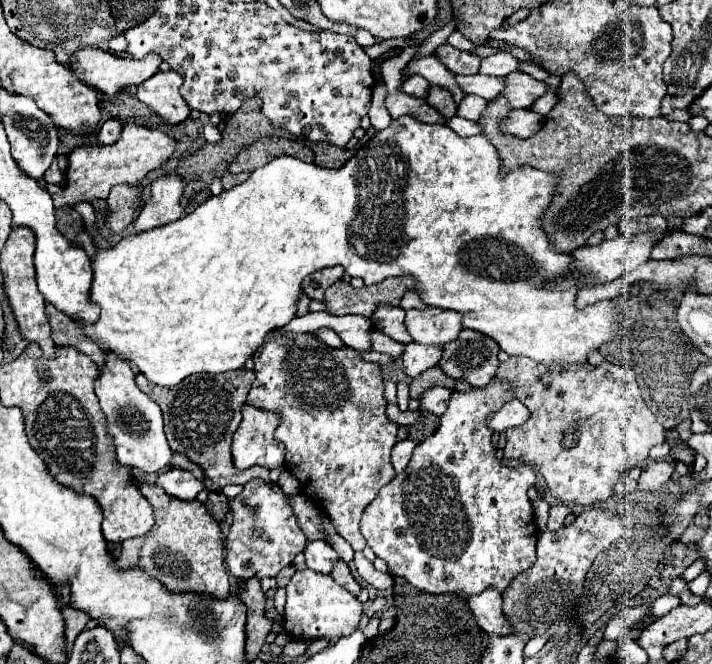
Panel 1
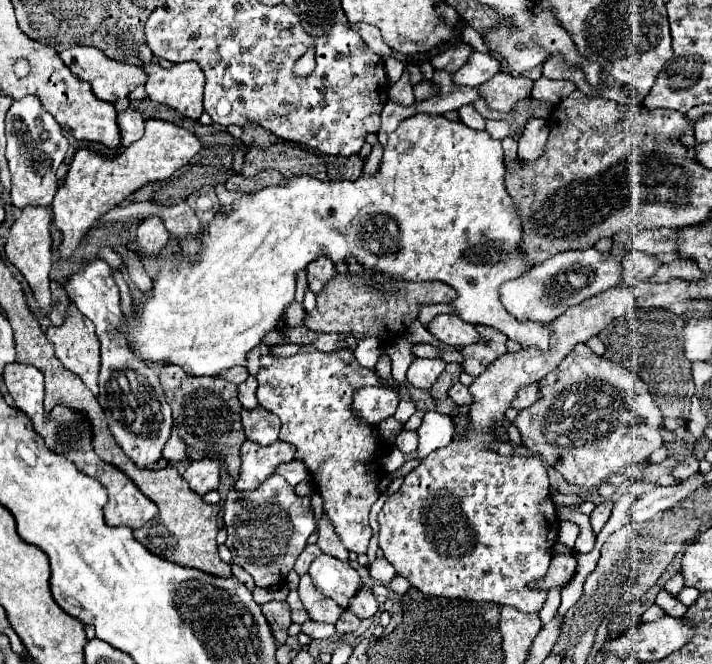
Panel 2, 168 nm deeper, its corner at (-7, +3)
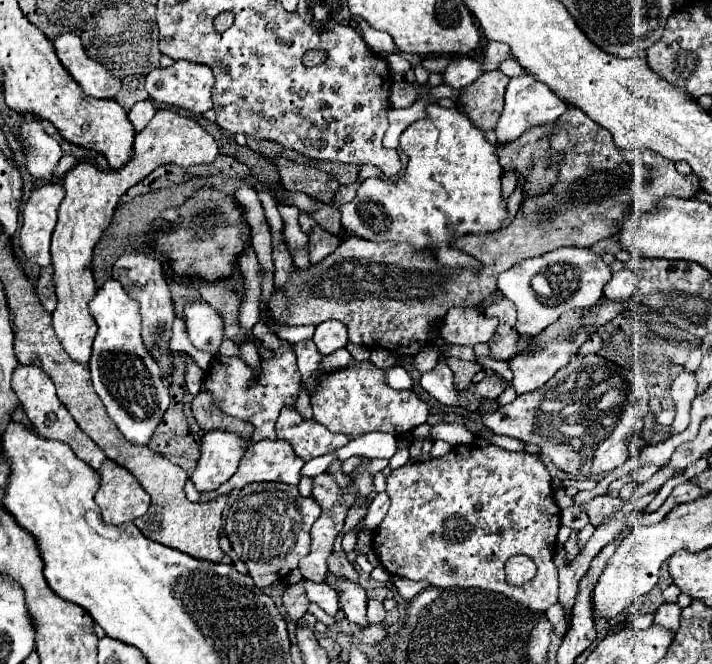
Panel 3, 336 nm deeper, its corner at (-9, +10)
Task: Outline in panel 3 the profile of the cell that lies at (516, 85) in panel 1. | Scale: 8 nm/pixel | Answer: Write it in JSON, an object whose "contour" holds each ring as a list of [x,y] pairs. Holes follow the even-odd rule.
{"contour":[[[500,70],[484,72],[478,80],[476,86],[472,84],[468,90],[462,88],[460,96],[454,100],[456,106],[462,106],[468,118],[480,128],[496,128],[496,118],[500,118],[500,112],[504,108],[504,88],[508,84],[508,76],[502,74]]]}

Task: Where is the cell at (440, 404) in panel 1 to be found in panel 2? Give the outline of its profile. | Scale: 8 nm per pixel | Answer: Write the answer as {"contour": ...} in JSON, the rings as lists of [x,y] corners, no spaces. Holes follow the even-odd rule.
{"contour":[[[456,383],[454,387],[450,387],[448,395],[456,405],[470,405],[470,401],[472,401],[472,395],[468,393],[468,387],[464,387],[462,383]]]}

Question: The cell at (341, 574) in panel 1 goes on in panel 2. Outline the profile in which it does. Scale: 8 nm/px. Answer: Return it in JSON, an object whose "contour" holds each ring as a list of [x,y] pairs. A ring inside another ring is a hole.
{"contour":[[[362,585],[358,589],[358,595],[354,595],[354,599],[350,599],[350,607],[348,607],[348,611],[352,611],[360,619],[372,617],[376,613],[376,609],[378,609],[376,597],[372,595],[372,591],[366,585]]]}

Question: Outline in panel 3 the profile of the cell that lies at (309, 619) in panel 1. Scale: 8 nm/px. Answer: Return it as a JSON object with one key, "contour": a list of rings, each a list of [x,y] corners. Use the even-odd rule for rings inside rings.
{"contour":[[[304,580],[304,588],[306,588],[310,602],[318,604],[330,616],[336,616],[340,606],[338,606],[338,594],[336,594],[334,588],[330,588],[326,582],[316,584],[316,582],[310,582],[310,580]]]}

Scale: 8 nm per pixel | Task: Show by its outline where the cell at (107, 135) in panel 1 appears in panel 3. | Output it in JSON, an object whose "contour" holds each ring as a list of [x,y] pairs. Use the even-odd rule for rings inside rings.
{"contour":[[[144,100],[144,102],[138,102],[138,104],[134,104],[134,108],[130,110],[130,122],[134,124],[134,128],[136,128],[136,132],[140,132],[152,118],[154,118],[154,114],[158,112],[158,108],[150,102],[150,100]]]}

